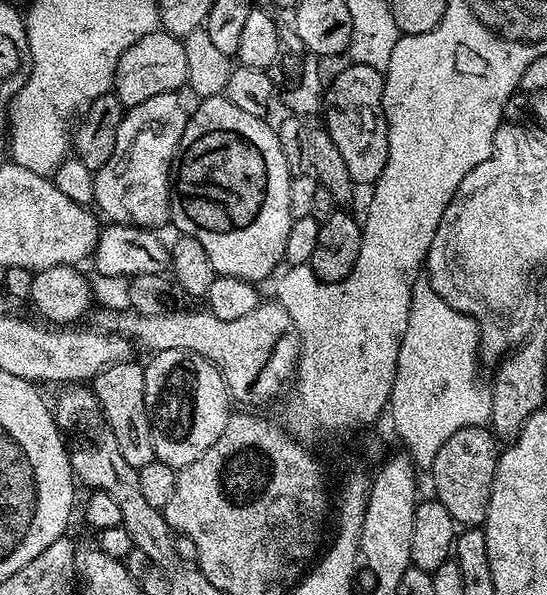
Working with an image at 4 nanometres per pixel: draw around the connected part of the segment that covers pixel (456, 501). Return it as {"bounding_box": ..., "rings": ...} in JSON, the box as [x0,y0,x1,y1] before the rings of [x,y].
{"bounding_box":[430,426,498,528],"rings":[[[466,426],[458,430],[458,434],[450,434],[442,450],[434,457],[430,469],[432,488],[435,499],[450,510],[450,518],[454,518],[457,525],[464,528],[479,528],[488,517],[490,494],[494,486],[494,474],[498,459],[497,437],[491,427]]]}

